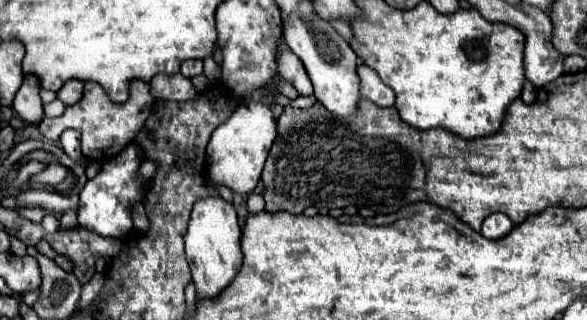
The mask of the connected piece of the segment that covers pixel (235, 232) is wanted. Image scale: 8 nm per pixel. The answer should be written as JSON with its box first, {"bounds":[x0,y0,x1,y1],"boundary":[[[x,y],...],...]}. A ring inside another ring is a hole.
{"bounds":[185,197,243,299],"boundary":[[[221,197],[197,201],[185,233],[185,257],[193,275],[197,299],[213,299],[237,275],[243,263],[241,253],[241,227],[235,207]]]}

